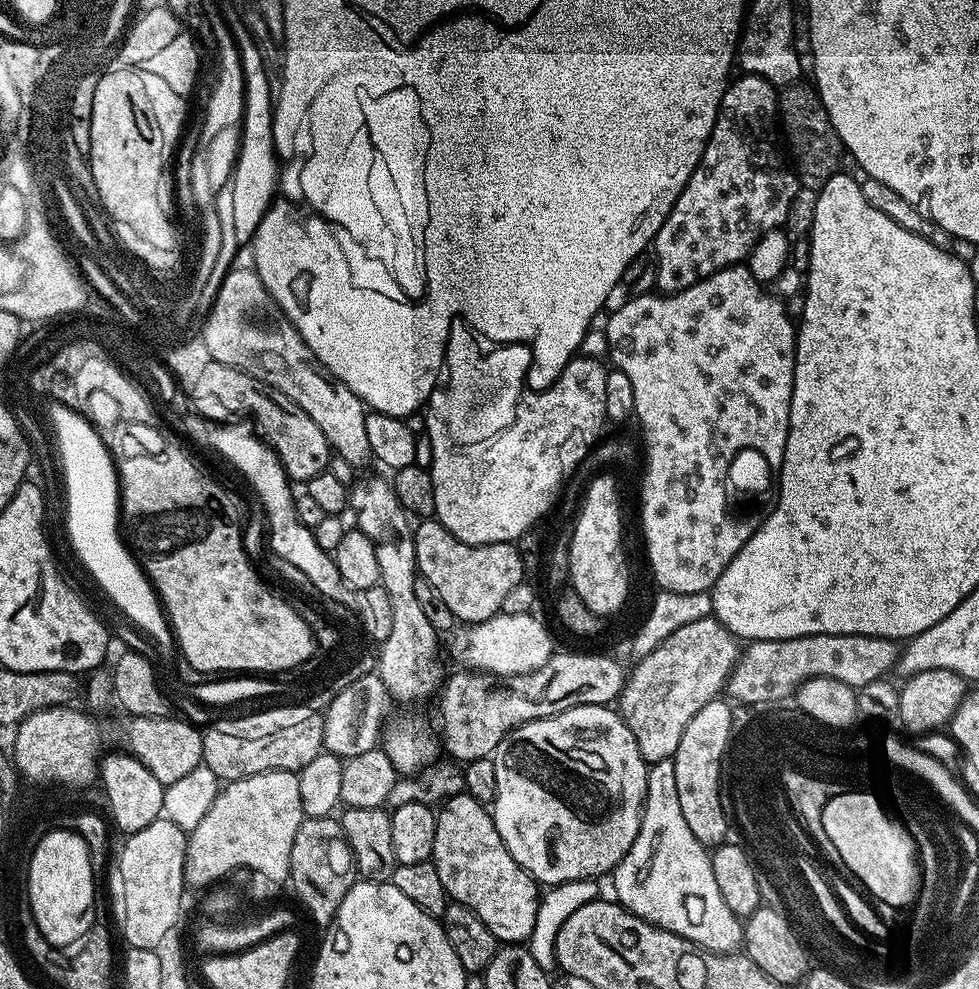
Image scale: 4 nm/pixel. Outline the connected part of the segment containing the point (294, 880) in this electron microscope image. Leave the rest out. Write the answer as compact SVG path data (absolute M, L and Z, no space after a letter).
M310 816L300 823L298 834L294 834L290 866L290 888L296 891L305 910L312 915L313 922L321 926L331 924L338 914L338 906L342 906L342 898L346 898L358 876L339 819L332 816Z

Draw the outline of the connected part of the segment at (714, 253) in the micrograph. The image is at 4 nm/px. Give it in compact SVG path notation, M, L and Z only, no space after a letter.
M738 76L724 91L714 130L694 174L690 174L682 194L678 194L678 202L674 202L666 222L662 222L656 235L656 288L661 293L681 292L718 270L747 261L752 247L767 232L784 226L788 211L796 200L798 177L782 151L782 136L778 131L777 85L762 76Z

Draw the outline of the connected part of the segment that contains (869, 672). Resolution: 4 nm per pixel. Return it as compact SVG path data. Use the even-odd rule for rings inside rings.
M810 634L802 638L753 640L740 653L728 676L726 692L741 705L785 701L796 689L814 678L834 678L851 688L883 680L898 664L898 644L881 636L862 634Z

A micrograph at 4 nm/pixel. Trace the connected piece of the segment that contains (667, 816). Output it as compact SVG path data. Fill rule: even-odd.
M671 758L667 760L659 760L658 763L651 765L646 778L646 798L644 799L644 813L642 814L642 822L638 830L638 838L634 838L634 846L630 846L630 850L622 858L620 865L611 873L610 881L612 880L612 888L615 899L629 912L635 916L642 917L646 922L657 924L659 928L670 930L679 936L685 936L690 942L694 942L700 948L705 948L708 952L723 952L732 954L741 947L744 938L744 925L741 917L736 916L731 912L730 907L726 906L726 902L722 898L722 890L720 884L714 882L714 870L712 869L712 858L709 849L698 842L698 838L694 838L694 833L691 832L690 826L686 826L686 818L682 814L682 805L678 802L678 785L674 775L674 762Z

